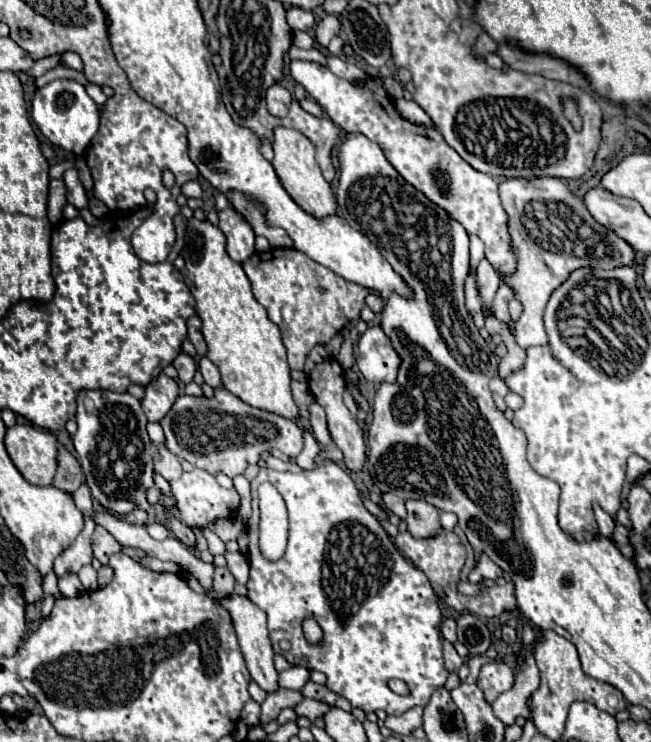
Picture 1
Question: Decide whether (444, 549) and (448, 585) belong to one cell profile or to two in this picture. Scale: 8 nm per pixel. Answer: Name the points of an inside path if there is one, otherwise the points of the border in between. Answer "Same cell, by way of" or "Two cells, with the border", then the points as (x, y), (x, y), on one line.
Same cell, by way of (444, 567)

